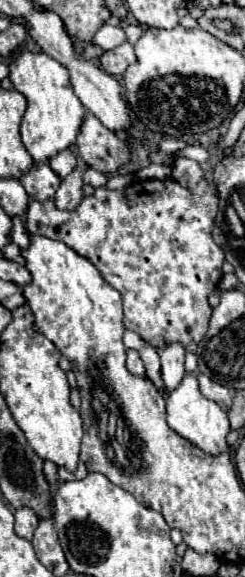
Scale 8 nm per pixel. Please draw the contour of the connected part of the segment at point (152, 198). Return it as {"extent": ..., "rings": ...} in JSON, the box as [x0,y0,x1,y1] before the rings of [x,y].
{"extent":[27,178,225,350],"rings":[[[165,178],[165,180],[137,180],[135,184],[129,184],[123,190],[97,188],[91,196],[85,196],[83,202],[75,210],[71,210],[71,212],[69,210],[59,210],[55,206],[53,198],[47,198],[43,202],[33,200],[29,204],[29,210],[27,210],[27,230],[31,234],[41,234],[41,236],[47,236],[47,238],[53,238],[53,240],[61,240],[67,246],[71,246],[77,254],[89,258],[97,266],[97,270],[103,274],[105,282],[121,294],[121,298],[123,298],[123,324],[125,324],[125,328],[137,332],[145,342],[149,342],[157,350],[161,350],[161,342],[165,342],[165,344],[179,342],[179,344],[187,346],[189,342],[201,342],[205,332],[207,332],[209,316],[211,316],[211,306],[207,302],[207,296],[209,296],[209,292],[213,292],[217,288],[217,284],[219,284],[219,280],[223,276],[221,266],[225,262],[225,256],[223,256],[221,248],[213,242],[213,236],[211,236],[211,230],[213,230],[213,224],[215,224],[215,214],[217,214],[217,202],[219,202],[217,192],[211,188],[211,184],[205,178],[195,188],[185,188],[185,186],[181,186],[173,178]]]}

